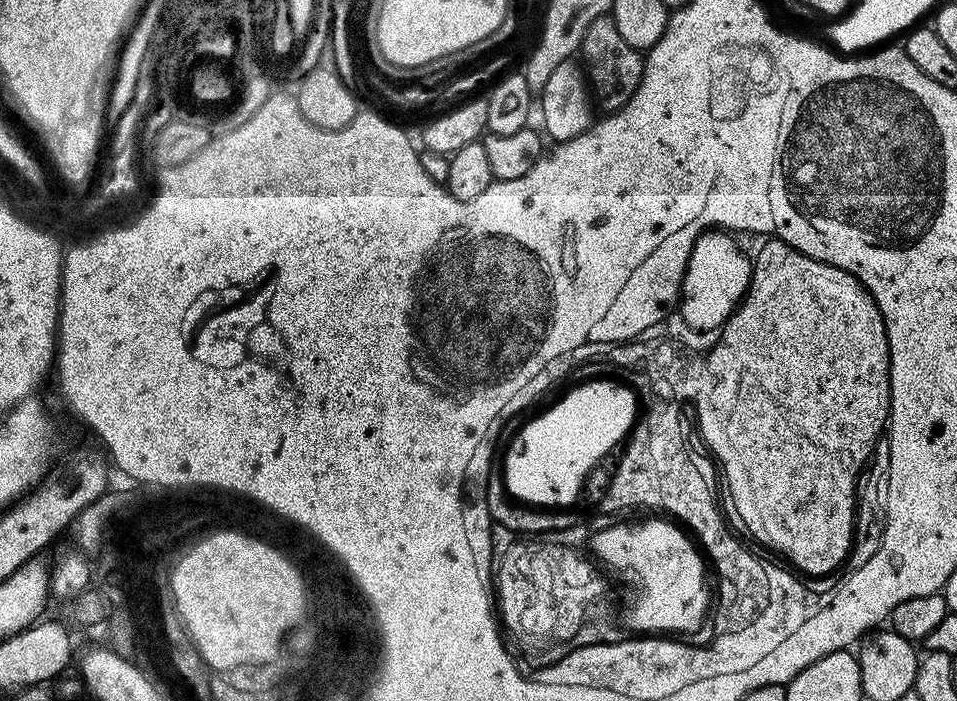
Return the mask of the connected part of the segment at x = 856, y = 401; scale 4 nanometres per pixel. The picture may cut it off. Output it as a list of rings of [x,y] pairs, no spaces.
[[[769,244],[760,256],[753,288],[741,301],[741,304],[729,317],[726,330],[717,337],[718,341],[707,351],[704,358],[706,370],[702,376],[710,378],[710,385],[703,389],[704,400],[694,405],[698,418],[702,442],[726,464],[730,484],[735,491],[740,512],[748,526],[768,544],[778,546],[786,554],[790,554],[800,567],[810,573],[820,572],[820,544],[824,544],[824,536],[832,532],[840,544],[848,546],[848,520],[852,520],[855,510],[852,508],[852,487],[856,476],[856,468],[860,467],[868,449],[872,447],[873,436],[876,436],[884,414],[892,407],[892,384],[888,380],[888,336],[884,332],[884,315],[876,305],[871,292],[861,284],[857,276],[852,276],[838,266],[830,266],[826,262],[816,260],[802,252],[792,249],[789,244]]]

